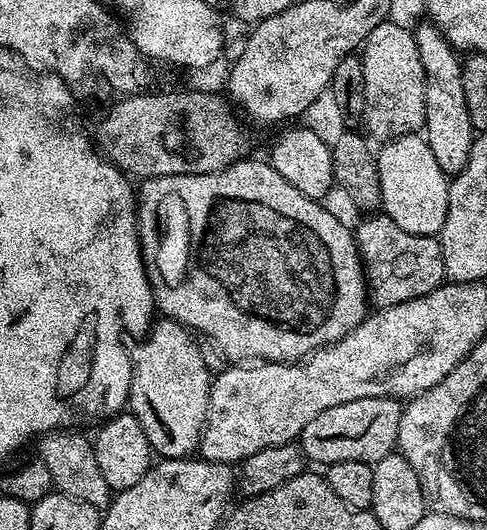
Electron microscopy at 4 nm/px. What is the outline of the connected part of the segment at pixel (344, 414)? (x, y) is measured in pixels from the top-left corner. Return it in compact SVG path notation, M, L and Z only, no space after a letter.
M393 396L356 398L356 402L344 402L344 406L332 406L320 413L317 418L312 418L312 422L308 422L308 426L304 426L300 437L302 454L307 461L314 463L315 460L319 466L348 462L349 460L359 460L365 464L373 465L374 461L384 458L389 452L395 451L402 409L403 405Z

